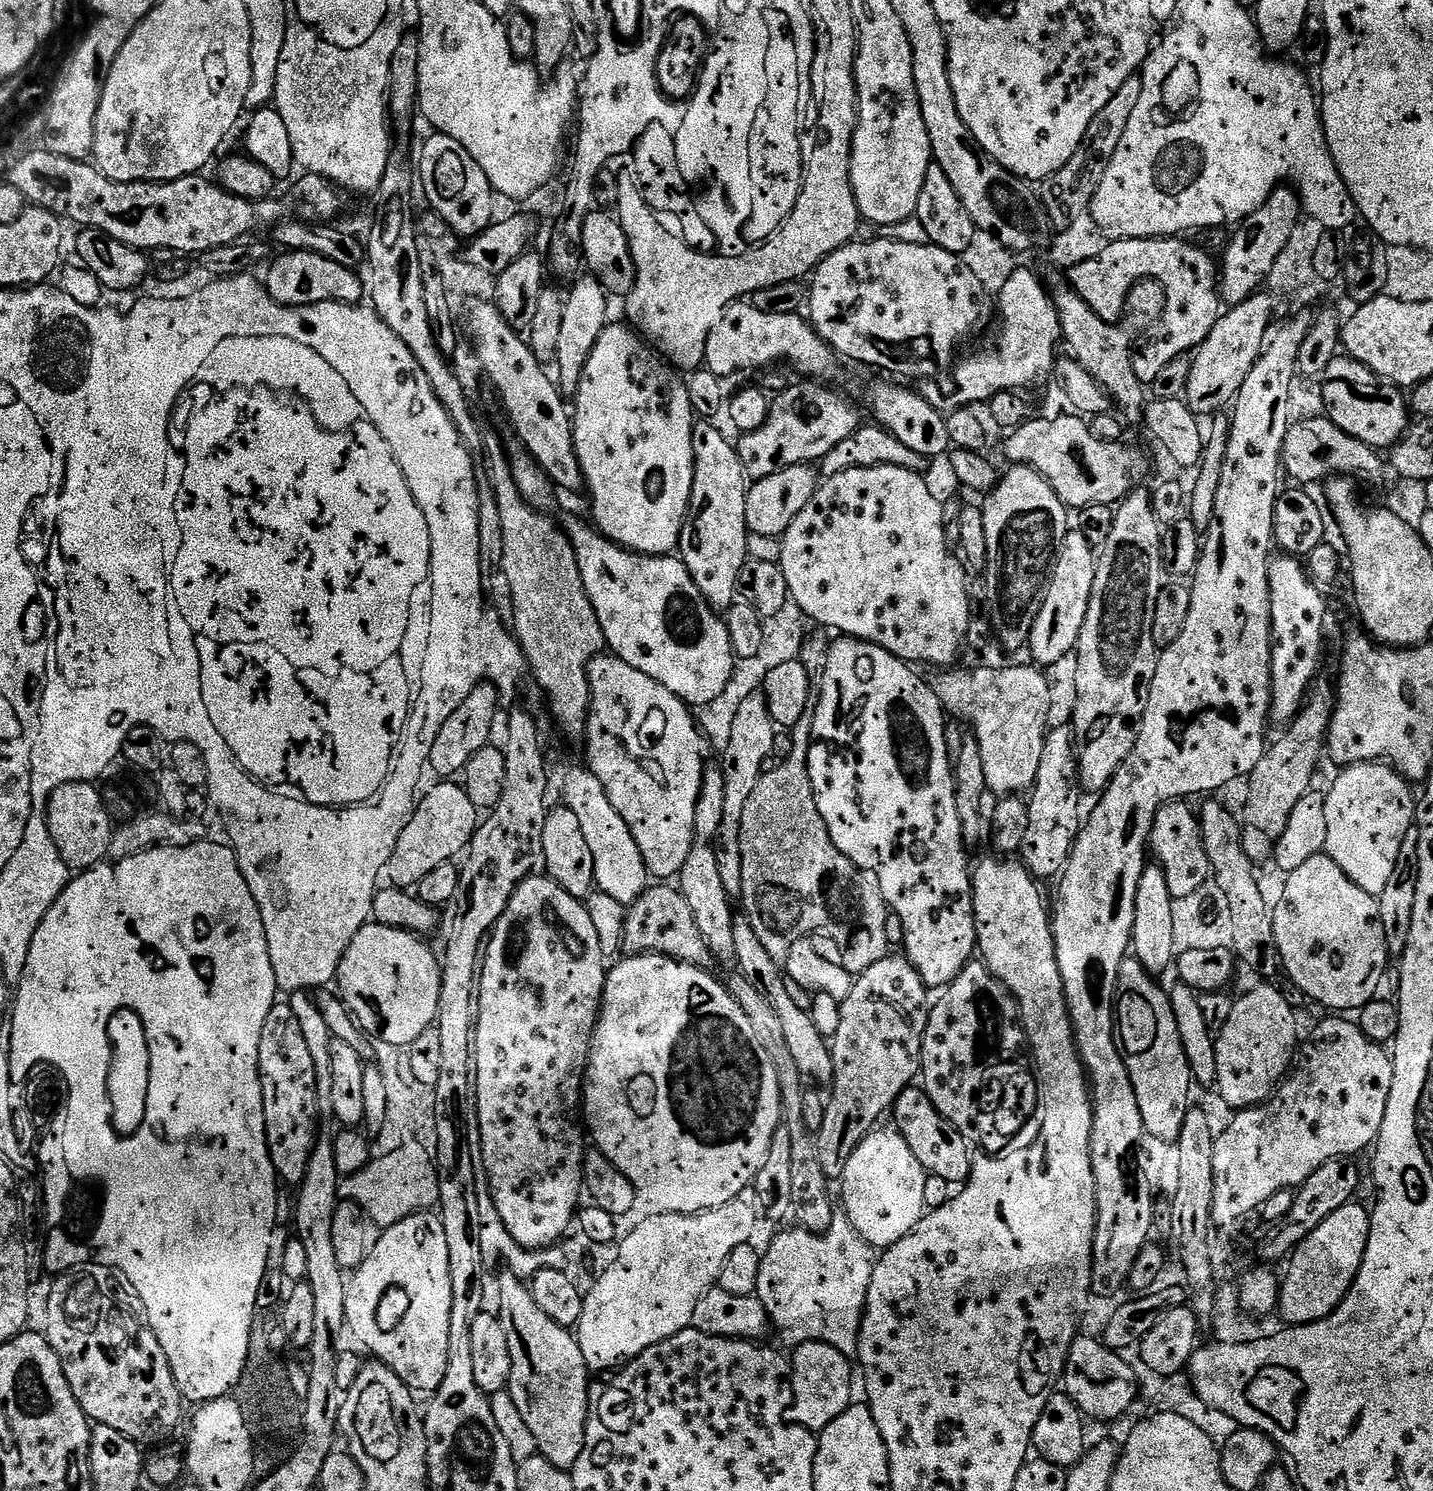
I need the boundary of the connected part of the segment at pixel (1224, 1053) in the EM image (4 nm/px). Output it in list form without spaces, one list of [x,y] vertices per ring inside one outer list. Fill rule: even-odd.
[[[1260,982],[1257,988],[1250,989],[1241,1000],[1237,999],[1233,1003],[1226,1026],[1222,1026],[1222,1030],[1215,1037],[1218,1070],[1214,1085],[1215,1091],[1220,1091],[1221,1098],[1232,1107],[1232,1110],[1254,1108],[1265,1103],[1285,1079],[1298,1048],[1296,1016],[1297,1013],[1287,1004],[1283,995],[1267,982]]]

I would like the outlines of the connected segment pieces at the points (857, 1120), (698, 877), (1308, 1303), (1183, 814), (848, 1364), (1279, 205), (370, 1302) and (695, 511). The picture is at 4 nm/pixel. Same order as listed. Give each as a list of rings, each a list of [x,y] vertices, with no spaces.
[[[889,954],[853,981],[850,994],[841,1001],[838,1030],[832,1036],[832,1094],[825,1103],[822,1126],[815,1135],[822,1170],[830,1182],[841,1181],[844,1169],[857,1146],[873,1131],[884,1113],[893,1109],[899,1095],[915,1080],[922,1068],[921,1046],[930,1011],[929,989],[916,967],[902,954]]]
[[[696,844],[690,856],[683,863],[678,877],[678,887],[694,913],[694,920],[702,931],[703,938],[712,952],[713,959],[724,966],[733,967],[736,964],[733,918],[730,897],[722,886],[722,874],[719,873],[715,849],[708,844]]]
[[[1353,1202],[1334,1210],[1314,1234],[1310,1234],[1292,1253],[1287,1261],[1288,1273],[1282,1276],[1279,1315],[1284,1315],[1284,1324],[1313,1324],[1325,1320],[1346,1298],[1362,1266],[1366,1246],[1370,1238],[1372,1218],[1363,1203]]]
[[[1170,800],[1161,806],[1152,823],[1150,852],[1155,863],[1166,874],[1172,899],[1187,898],[1194,894],[1212,876],[1212,863],[1204,849],[1204,839],[1200,833],[1200,822],[1191,803],[1184,800]]]
[[[811,1340],[795,1345],[790,1356],[792,1369],[792,1410],[795,1423],[809,1428],[813,1434],[824,1431],[838,1414],[852,1407],[852,1364],[853,1361],[834,1346],[823,1344],[820,1340]]]
[[[1292,186],[1275,188],[1272,197],[1254,213],[1248,216],[1235,229],[1232,241],[1224,252],[1224,264],[1220,268],[1220,288],[1222,296],[1229,305],[1242,303],[1243,300],[1259,293],[1278,256],[1286,249],[1290,236],[1302,219],[1302,201],[1297,189]]]
[[[431,1211],[416,1212],[414,1215],[406,1217],[402,1222],[398,1222],[394,1226],[383,1229],[382,1236],[384,1236],[384,1240],[378,1241],[376,1245],[373,1243],[371,1247],[367,1249],[367,1255],[364,1257],[364,1261],[362,1261],[359,1268],[351,1273],[350,1279],[347,1281],[348,1293],[346,1294],[346,1328],[347,1331],[350,1330],[354,1335],[356,1335],[356,1340],[358,1343],[365,1344],[365,1346],[368,1347],[374,1355],[376,1355],[373,1357],[375,1357],[379,1363],[386,1364],[389,1368],[393,1368],[393,1370],[396,1371],[402,1379],[404,1379],[404,1383],[407,1384],[409,1388],[415,1390],[417,1393],[428,1392],[427,1394],[432,1394],[435,1393],[436,1389],[442,1386],[442,1382],[444,1381],[444,1375],[448,1369],[448,1347],[450,1346],[450,1306],[452,1305],[452,1291],[450,1290],[450,1253],[446,1250],[446,1230],[442,1226],[439,1215],[433,1214]]]
[[[696,422],[692,426],[692,445],[694,446],[694,482],[690,490],[688,513],[680,531],[679,559],[684,561],[690,578],[702,590],[702,598],[717,612],[727,613],[728,607],[738,599],[738,574],[749,560],[746,526],[746,498],[750,487],[749,477],[744,471],[740,455],[736,453],[736,444],[728,441],[712,422]]]

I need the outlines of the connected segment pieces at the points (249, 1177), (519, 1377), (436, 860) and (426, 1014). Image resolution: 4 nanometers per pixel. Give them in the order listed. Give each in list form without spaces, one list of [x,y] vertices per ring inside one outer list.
[[[211,839],[198,841],[192,845],[176,848],[173,846],[157,846],[145,849],[144,852],[136,853],[132,857],[126,857],[122,861],[101,862],[94,868],[79,873],[77,878],[69,879],[68,885],[62,890],[62,894],[50,906],[46,918],[42,918],[42,926],[34,934],[30,942],[30,954],[26,958],[24,973],[18,987],[14,992],[14,1003],[10,1008],[10,1022],[14,1026],[14,1034],[10,1038],[10,1050],[8,1053],[8,1065],[10,1074],[14,1078],[15,1085],[8,1091],[9,1115],[13,1118],[13,1129],[17,1135],[17,1147],[20,1147],[22,1161],[12,1164],[17,1172],[21,1195],[34,1202],[35,1206],[41,1207],[44,1220],[38,1226],[41,1230],[39,1237],[44,1244],[45,1273],[74,1275],[102,1275],[109,1278],[124,1275],[132,1283],[134,1291],[140,1295],[144,1308],[148,1311],[146,1316],[147,1327],[158,1338],[166,1358],[170,1362],[170,1370],[176,1379],[176,1385],[181,1397],[185,1401],[198,1400],[205,1402],[219,1400],[229,1395],[236,1386],[236,1372],[239,1364],[244,1364],[244,1348],[246,1347],[246,1330],[248,1325],[254,1322],[256,1317],[256,1299],[260,1296],[260,1287],[264,1284],[264,1275],[268,1272],[268,1255],[272,1252],[272,1231],[276,1228],[276,1184],[278,1177],[268,1149],[266,1138],[266,1122],[264,1121],[264,1099],[262,1098],[262,1086],[260,1085],[260,1059],[258,1058],[258,1046],[262,1038],[262,1026],[266,1026],[266,1014],[278,1003],[278,989],[274,978],[274,966],[270,966],[270,946],[266,946],[266,926],[262,922],[262,914],[258,910],[258,902],[254,902],[254,894],[250,894],[250,886],[246,886],[246,878],[242,878],[242,870],[238,866],[236,853],[227,843],[212,844]]]
[[[501,1271],[500,1276],[500,1308],[498,1315],[502,1322],[502,1330],[506,1330],[506,1342],[510,1342],[510,1382],[507,1391],[514,1398],[514,1406],[522,1413],[522,1419],[534,1434],[534,1442],[539,1455],[545,1456],[551,1464],[571,1470],[578,1462],[578,1458],[585,1455],[584,1435],[588,1425],[588,1379],[590,1373],[586,1358],[583,1357],[577,1337],[567,1328],[554,1322],[550,1315],[538,1306],[532,1296],[532,1289],[523,1279],[510,1271]]]
[[[436,782],[428,793],[419,797],[414,814],[402,830],[398,842],[388,859],[386,876],[393,885],[405,890],[415,889],[438,866],[455,861],[456,855],[463,853],[472,843],[472,835],[478,827],[478,809],[456,782]]]
[[[369,922],[362,930],[358,930],[358,934],[354,934],[340,963],[340,971],[336,973],[335,983],[340,984],[339,995],[355,1017],[356,1023],[373,1041],[388,1043],[397,1050],[407,1049],[414,1038],[418,1038],[418,1034],[433,1027],[436,1022],[441,961],[424,940],[427,939],[404,928],[391,928],[385,924]]]

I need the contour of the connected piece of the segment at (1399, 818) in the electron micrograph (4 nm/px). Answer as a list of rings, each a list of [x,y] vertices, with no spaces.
[[[1381,761],[1347,765],[1325,793],[1327,842],[1325,853],[1362,890],[1379,897],[1386,890],[1405,836],[1415,823],[1417,801],[1411,783]]]

